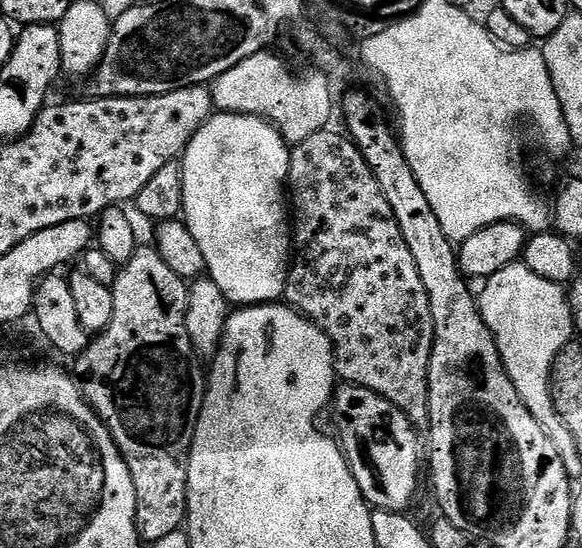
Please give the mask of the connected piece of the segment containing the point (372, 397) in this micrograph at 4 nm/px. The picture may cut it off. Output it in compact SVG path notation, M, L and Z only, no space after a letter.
M343 384L332 398L333 409L335 429L333 432L366 504L375 510L405 514L418 493L418 476L421 473L423 476L424 473L424 449L423 446L422 449L418 446L419 430L406 418L406 413L400 411L400 407L396 407L380 394L373 393L371 389L359 385Z

